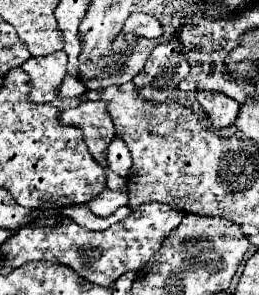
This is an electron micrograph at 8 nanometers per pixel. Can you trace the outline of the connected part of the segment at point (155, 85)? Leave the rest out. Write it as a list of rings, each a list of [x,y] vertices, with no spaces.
[[[177,35],[173,41],[157,45],[147,59],[145,69],[133,79],[141,95],[153,103],[161,103],[173,95],[177,85],[187,77],[189,63],[181,57]]]

